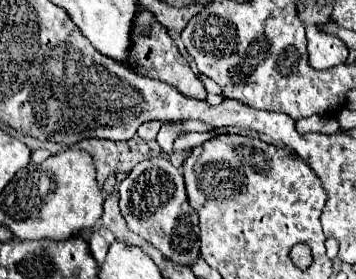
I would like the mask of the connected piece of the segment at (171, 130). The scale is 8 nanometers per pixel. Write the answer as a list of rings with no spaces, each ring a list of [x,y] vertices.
[[[196,120],[185,121],[179,124],[165,123],[162,125],[159,131],[156,141],[163,152],[169,154],[171,153],[173,149],[173,143],[178,136],[191,132],[205,131],[208,131],[208,127],[206,127],[206,125],[202,125],[202,123],[196,123]]]

